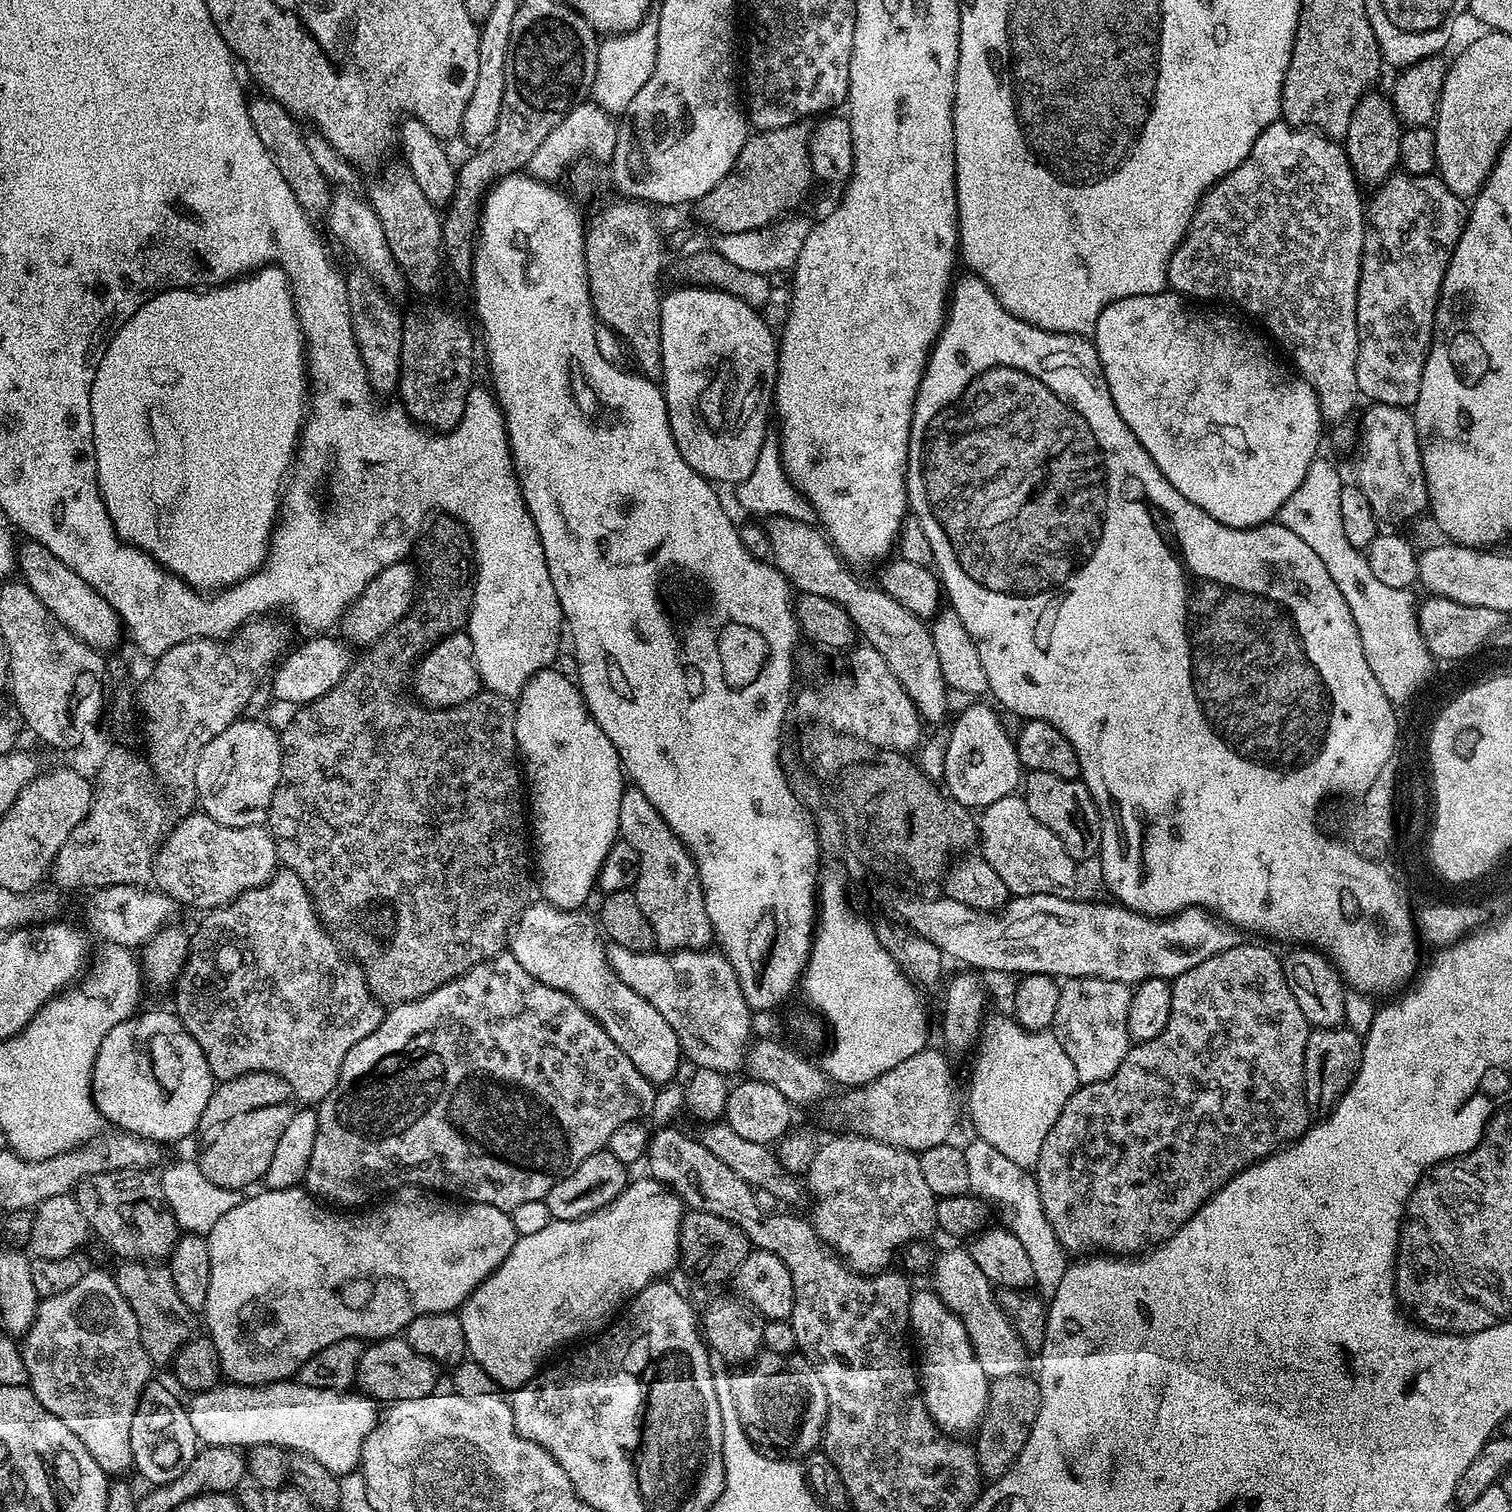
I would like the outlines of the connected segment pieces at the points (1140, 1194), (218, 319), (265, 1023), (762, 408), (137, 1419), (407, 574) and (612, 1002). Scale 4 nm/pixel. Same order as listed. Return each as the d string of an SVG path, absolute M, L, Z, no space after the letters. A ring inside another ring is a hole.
M1242 942L1230 950L1222 950L1222 954L1214 954L1214 958L1206 958L1206 962L1198 962L1194 970L1186 970L1186 974L1177 976L1171 985L1170 1022L1166 1022L1166 1030L1162 1030L1162 1034L1153 1040L1133 1043L1126 1058L1122 1058L1122 1066L1118 1066L1110 1078L1093 1084L1080 1084L1066 1106L1062 1106L1058 1122L1050 1126L1046 1142L1042 1142L1034 1177L1038 1194L1041 1195L1042 1209L1065 1253L1119 1254L1132 1258L1147 1253L1158 1244L1165 1244L1203 1204L1208 1203L1223 1184L1233 1180L1242 1169L1265 1160L1289 1144L1295 1144L1310 1127L1310 1098L1304 1093L1304 1063L1310 1025L1298 1002L1294 1002L1290 986L1286 986L1281 957L1276 957L1270 949L1260 944Z
M276 266L271 272L272 280L256 280L252 284L252 312L232 312L236 308L236 296L228 286L220 286L215 290L169 288L151 300L144 301L108 344L90 390L96 481L116 535L131 547L148 553L156 563L197 590L231 588L264 567L272 543L272 533L278 524L282 489L293 467L305 424L306 405L310 400L310 376L306 371L304 331L300 328L300 319L296 317L296 301L292 298L292 285L287 271ZM264 352L268 352L268 388L260 392L260 384L264 384L264 372L260 372L260 368L264 368Z
M287 870L277 871L276 875L261 888L250 888L237 900L231 900L229 904L223 904L220 908L211 909L205 916L208 917L201 922L196 936L194 932L191 937L188 961L185 962L174 985L174 991L176 991L174 1015L182 1022L185 1030L192 1035L194 1042L202 1046L202 1054L206 1054L206 1062L217 1081L233 1080L251 1072L269 1072L275 1076L281 1076L292 1087L292 1095L301 1105L319 1106L328 1097L330 1090L334 1090L338 1082L338 1074L342 1070L342 1062L346 1062L346 1054L350 1054L353 1046L362 1042L366 1034L374 1034L376 1027L384 1020L385 1009L375 994L369 990L360 965L349 958L335 938L325 930L319 916L316 915L316 908L312 905L306 886L302 886L298 874Z
M688 286L677 287L680 296L675 296L673 291L669 291L668 295L672 300L668 299L665 295L660 302L661 308L661 330L662 330L662 364L664 366L664 378L662 387L664 389L664 401L668 407L668 421L670 422L670 430L674 434L674 442L678 446L678 450L682 454L682 458L686 458L686 462L690 465L698 475L704 477L709 482L717 482L721 480L724 484L735 486L741 480L750 478L750 470L754 470L754 462L758 462L758 454L764 449L766 437L764 435L768 432L768 412L770 416L770 409L774 404L774 394L768 388L775 392L776 379L772 376L772 346L778 342L776 332L770 336L768 333L773 330L769 329L764 332L764 327L769 324L769 321L762 315L760 319L756 320L759 311L755 316L752 313L757 310L753 308L750 312L750 305L744 308L746 302L742 301L741 304L736 304L738 297L728 300L731 295L725 292L722 296L716 296L719 289L705 286L695 286L696 288L689 288Z
M150 1382L144 1387L144 1393L138 1398L138 1406L134 1410L134 1422L130 1422L130 1454L132 1468L140 1471L149 1485L174 1482L198 1451L198 1441L194 1428L190 1426L185 1405L164 1384Z
M400 561L394 566L386 567L379 572L373 580L368 583L366 590L357 596L356 601L350 604L347 610L344 611L344 615L340 618L338 625L338 632L341 637L349 645L357 646L356 644L364 644L360 646L370 646L378 638L382 638L382 634L394 626L400 621L405 614L409 611L412 605L415 603L415 598L418 594L418 587L420 584L420 578L413 563L407 561Z
M547 902L529 904L510 933L510 954L522 966L522 970L538 978L538 982L570 994L570 998L574 998L574 1002L578 1002L578 1006L589 1012L602 1026L602 1030L606 1030L606 1034L614 1038L614 1042L623 1050L626 1058L630 1058L630 1062L638 1066L638 1070L653 1086L668 1084L675 1078L676 1071L680 1068L680 1060L682 1061L678 1034L674 1034L670 1022L666 1022L666 1018L662 1018L662 1014L658 1014L658 1010L654 1010L654 1006L650 1006L646 998L634 994L634 990L630 990L630 986L626 986L626 982L622 982L622 978L614 974L608 961L605 937L594 923L593 917L591 920L586 913L584 910L556 908Z

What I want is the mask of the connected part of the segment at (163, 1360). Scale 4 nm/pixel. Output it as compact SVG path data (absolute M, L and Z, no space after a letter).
M124 1260L114 1268L114 1275L118 1290L126 1298L130 1310L134 1310L134 1318L138 1318L140 1341L149 1360L156 1366L171 1365L176 1352L193 1338L198 1316L182 1302L170 1270L160 1262Z

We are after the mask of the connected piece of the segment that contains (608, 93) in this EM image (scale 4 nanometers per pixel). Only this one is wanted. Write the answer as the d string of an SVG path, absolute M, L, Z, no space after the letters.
M654 20L642 24L639 30L605 37L598 45L594 82L590 93L595 104L612 116L625 113L634 95L650 80L657 62L657 24Z

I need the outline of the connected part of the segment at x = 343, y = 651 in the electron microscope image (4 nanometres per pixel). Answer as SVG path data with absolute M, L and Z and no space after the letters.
M332 634L313 635L311 637L313 640L306 641L292 653L289 651L279 661L278 667L271 673L270 681L272 680L273 694L282 703L303 706L314 702L322 698L322 694L326 694L331 688L338 686L340 679L348 673L348 669L354 663L353 649L343 639L333 636Z

